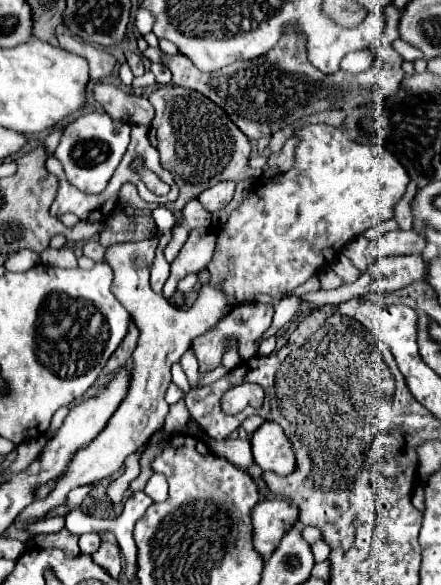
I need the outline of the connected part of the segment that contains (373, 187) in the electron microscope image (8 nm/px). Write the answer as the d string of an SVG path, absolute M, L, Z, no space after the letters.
M308 125L308 127L300 129L300 131L296 131L296 135L300 137L300 145L296 147L296 165L288 173L282 173L274 183L258 183L258 187L248 195L248 199L230 215L228 223L222 229L218 229L218 245L222 245L222 249L216 249L214 259L208 263L206 269L212 275L210 285L218 283L226 291L226 295L230 295L232 307L236 307L240 303L252 303L256 293L268 293L272 297L278 297L284 291L292 291L292 289L300 287L304 281L308 281L312 275L316 275L318 269L328 265L342 251L342 247L348 241L352 241L358 235L362 235L364 231L380 225L382 221L392 219L394 217L394 205L400 201L400 197L404 195L404 191L406 191L408 183L410 183L410 177L408 177L406 169L398 163L398 159L390 151L386 151L386 147L354 143L342 131L338 131L334 127L328 127L328 125Z

